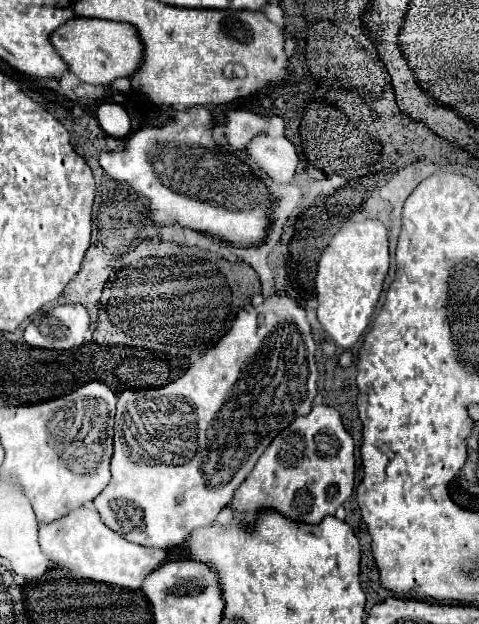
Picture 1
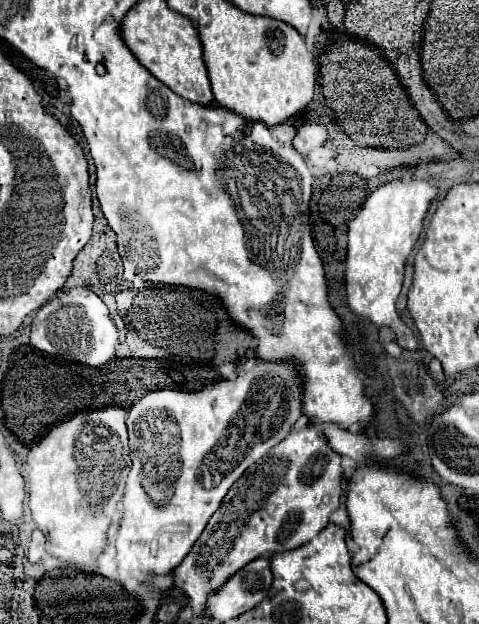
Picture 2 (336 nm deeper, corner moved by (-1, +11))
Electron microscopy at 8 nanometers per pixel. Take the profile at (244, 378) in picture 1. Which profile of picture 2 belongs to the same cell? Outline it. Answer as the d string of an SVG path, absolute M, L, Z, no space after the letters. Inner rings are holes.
M255 362L253 370L245 372L241 366L237 366L237 380L219 380L213 386L205 386L199 392L189 392L189 390L157 390L151 394L145 394L139 402L135 402L129 410L127 410L127 428L129 428L129 446L131 446L131 472L127 478L127 490L125 490L125 498L123 498L123 524L119 528L117 534L117 562L119 562L119 574L123 578L135 578L137 582L145 584L149 582L151 576L163 576L171 570L175 570L183 558L189 554L189 550L193 548L193 544L197 542L197 538L201 536L203 528L207 526L209 518L213 516L213 512L219 508L221 500L225 498L227 490L233 486L233 482L259 458L263 458L275 444L279 444L289 432L291 432L291 424L297 422L297 418L301 416L301 398L303 398L303 388L301 388L301 376L297 374L295 366L289 362Z

